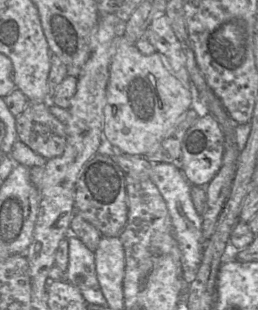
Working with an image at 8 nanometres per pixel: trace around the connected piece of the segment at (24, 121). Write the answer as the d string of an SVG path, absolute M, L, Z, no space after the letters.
M29 101L24 111L16 117L18 140L41 155L46 160L61 156L67 143L65 123L56 118L49 110L49 103Z

